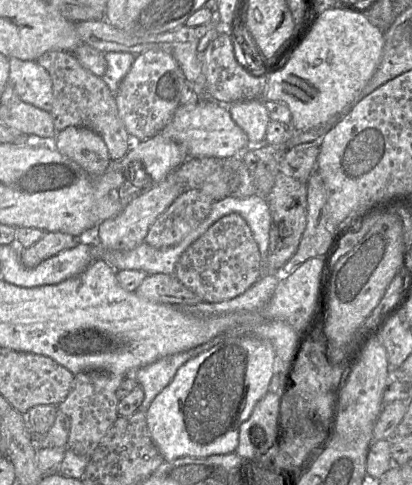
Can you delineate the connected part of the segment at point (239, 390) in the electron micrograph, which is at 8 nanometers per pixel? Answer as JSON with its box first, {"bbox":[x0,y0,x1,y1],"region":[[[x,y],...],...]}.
{"bbox":[146,335,274,460],"region":[[[224,335],[219,343],[184,363],[146,410],[152,440],[164,460],[235,452],[239,426],[268,392],[274,358],[273,345],[266,339]]]}

